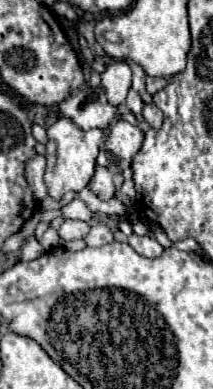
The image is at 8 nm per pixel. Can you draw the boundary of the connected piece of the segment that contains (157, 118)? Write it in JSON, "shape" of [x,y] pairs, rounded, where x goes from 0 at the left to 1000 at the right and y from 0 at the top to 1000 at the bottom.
{"shape":[[[681,267],[671,272],[671,303],[709,329],[746,329],[765,314],[765,288],[728,267]]]}

